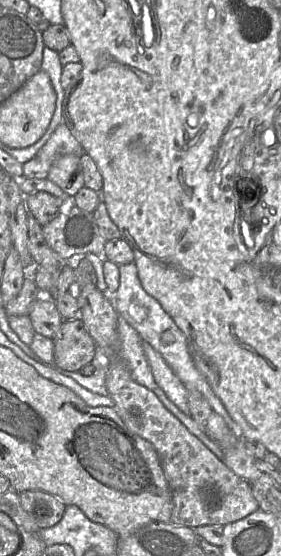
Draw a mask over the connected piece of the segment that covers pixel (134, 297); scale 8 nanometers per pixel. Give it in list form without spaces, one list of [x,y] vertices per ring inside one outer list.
[[[134,263],[119,265],[119,274],[119,287],[112,294],[112,305],[119,315],[137,331],[143,342],[149,343],[163,357],[186,390],[196,390],[201,393],[211,408],[224,419],[226,424],[234,422],[220,399],[214,394],[207,380],[193,364],[183,332],[162,308],[158,300],[149,295],[142,287],[136,265]]]

